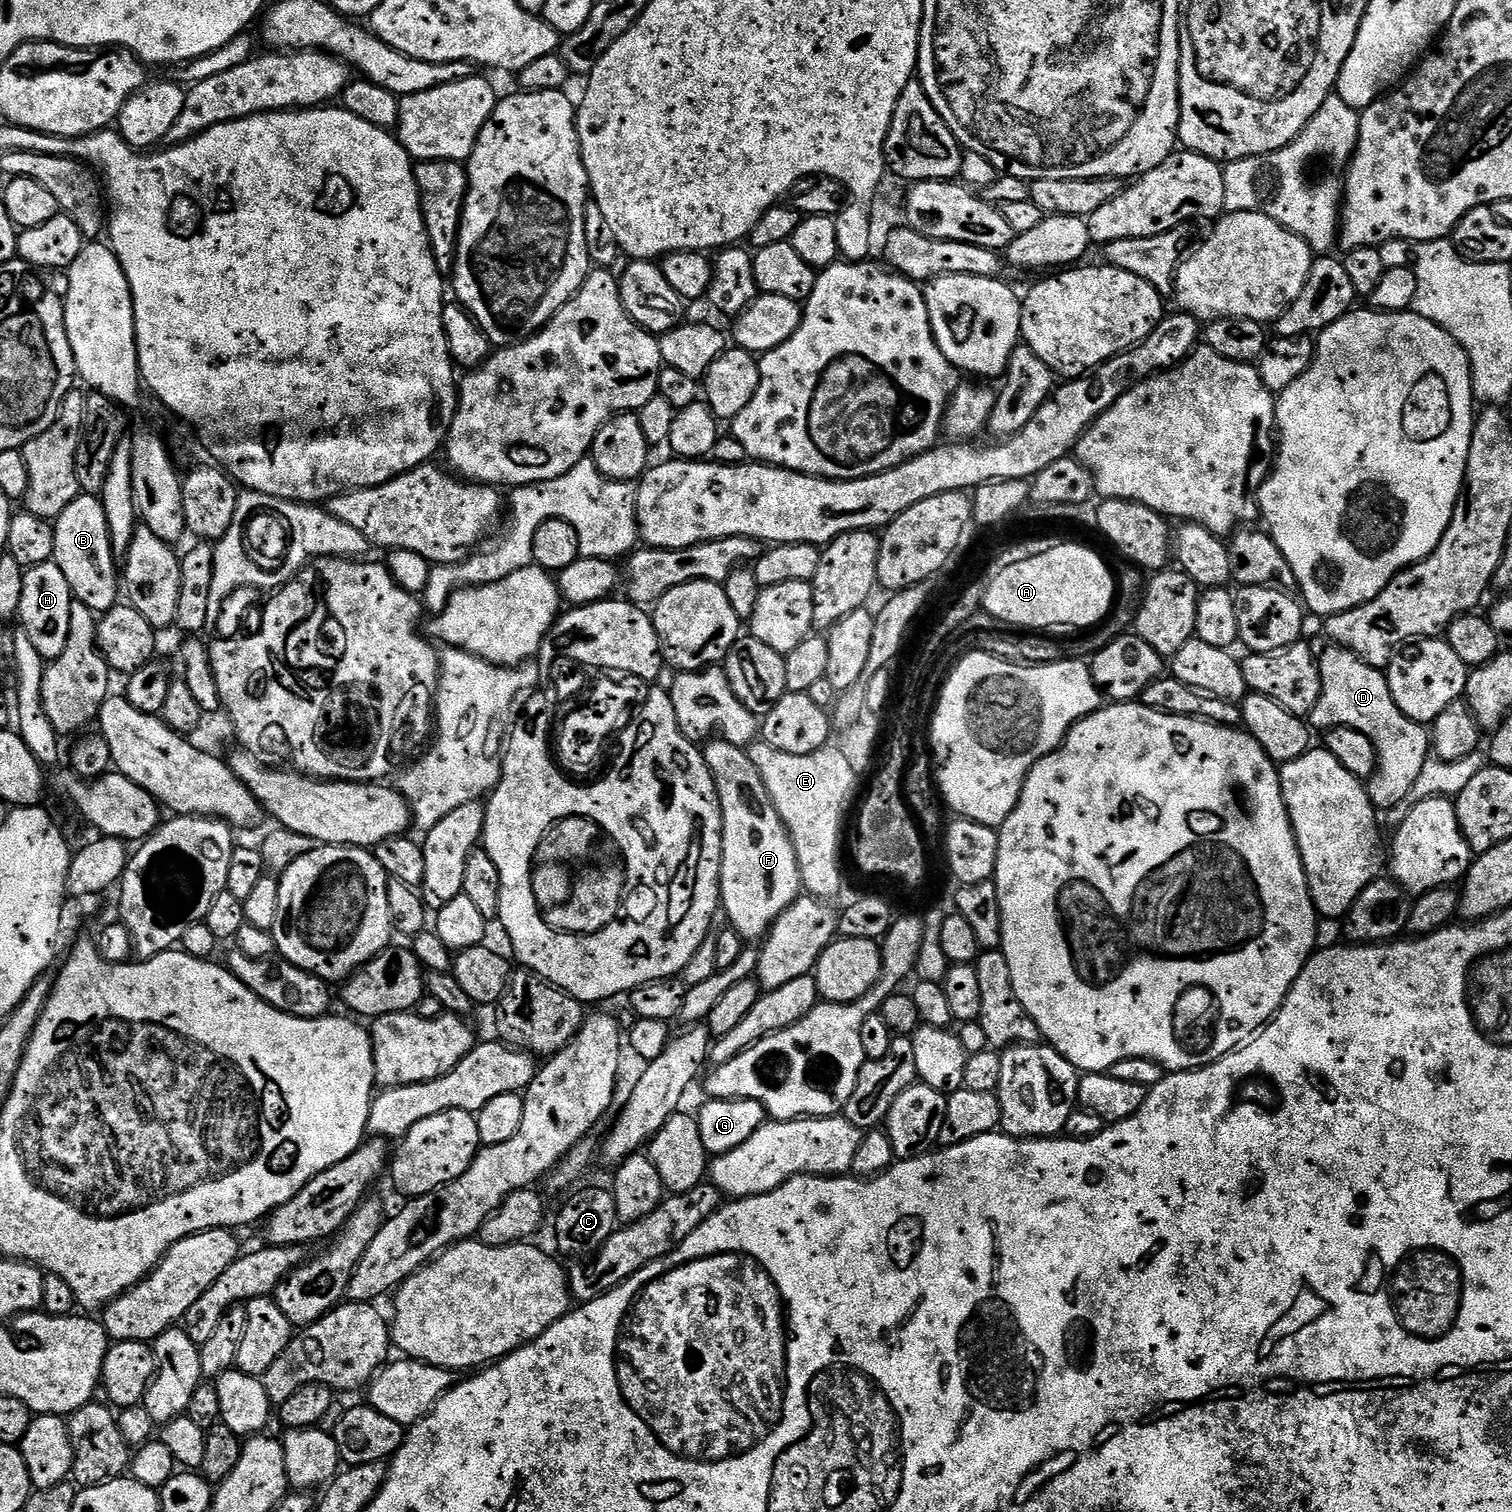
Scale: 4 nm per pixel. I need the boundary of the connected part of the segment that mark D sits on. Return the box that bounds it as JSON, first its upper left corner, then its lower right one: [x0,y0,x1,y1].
[1310,635,1430,810]

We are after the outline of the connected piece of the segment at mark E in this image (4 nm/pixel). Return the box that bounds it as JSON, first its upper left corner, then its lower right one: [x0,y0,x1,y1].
[747,740,858,900]

